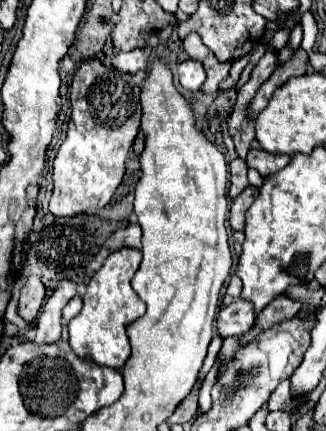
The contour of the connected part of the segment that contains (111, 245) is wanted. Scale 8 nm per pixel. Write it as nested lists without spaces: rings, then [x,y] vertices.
[[[128,225],[128,227],[118,229],[116,233],[112,233],[106,239],[104,247],[108,251],[118,251],[122,247],[136,247],[136,249],[140,249],[140,235],[142,235],[140,225]]]

